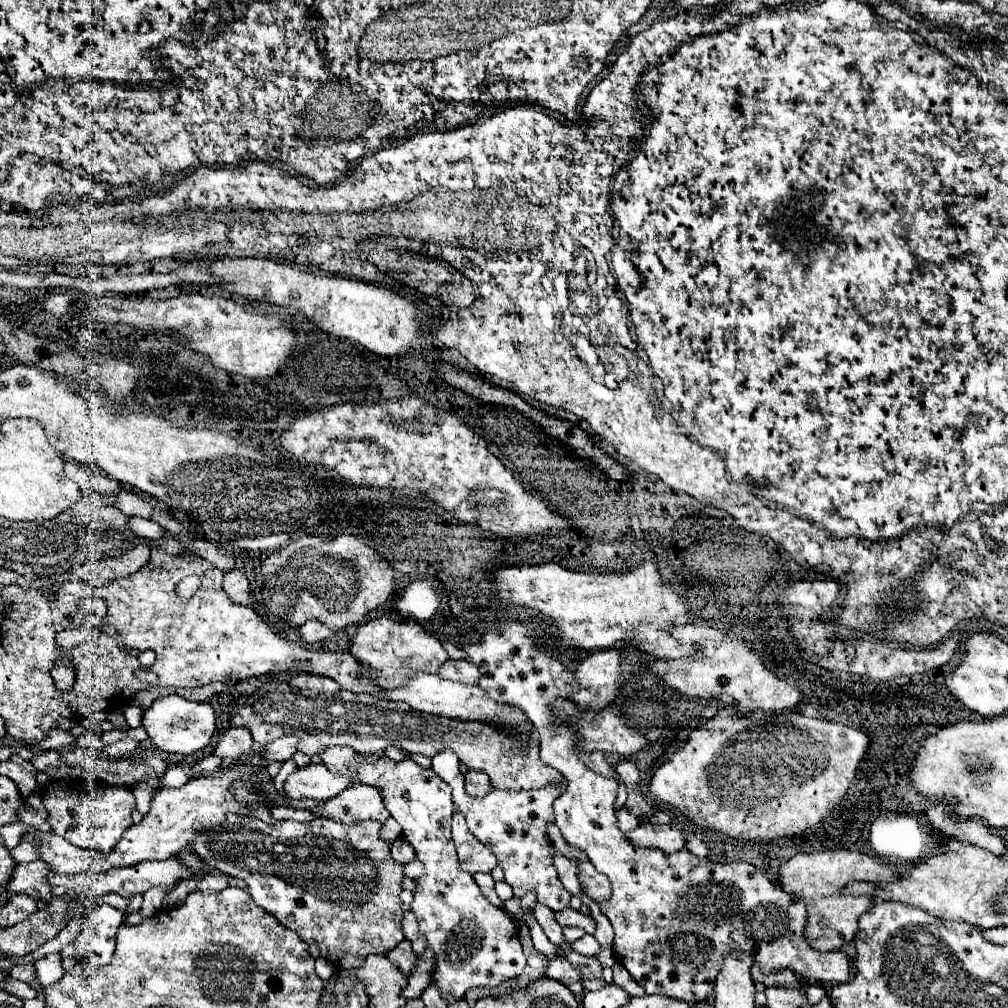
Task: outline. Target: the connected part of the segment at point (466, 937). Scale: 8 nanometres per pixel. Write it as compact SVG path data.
M328 747L326 751L320 751L322 761L326 767L334 769L336 775L346 773L350 769L354 773L354 781L374 785L382 791L386 809L390 815L400 823L402 837L416 849L416 857L424 861L426 873L416 879L416 893L412 901L412 911L416 913L420 921L420 931L428 939L428 947L436 953L436 971L434 981L438 983L442 995L446 995L448 1001L462 999L464 993L470 987L484 987L484 985L500 985L506 979L522 975L522 969L526 965L526 957L522 953L522 945L518 939L518 923L500 907L494 907L478 889L472 875L460 869L460 861L456 855L456 847L450 837L450 819L454 813L450 787L434 775L432 769L422 769L412 759L406 761L392 761L388 757L380 757L376 763L358 761L352 747Z

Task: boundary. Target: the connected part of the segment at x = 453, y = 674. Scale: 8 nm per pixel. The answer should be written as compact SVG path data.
M448 659L442 667L440 667L440 675L442 679L450 679L450 681L478 681L480 673L478 667L474 667L472 663L464 661L464 659Z

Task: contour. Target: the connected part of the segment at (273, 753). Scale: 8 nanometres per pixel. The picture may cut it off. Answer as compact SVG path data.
M288 735L288 737L280 737L276 741L272 741L270 745L264 747L262 755L266 761L288 761L292 759L292 755L296 753L296 745L298 745L298 739L294 735Z

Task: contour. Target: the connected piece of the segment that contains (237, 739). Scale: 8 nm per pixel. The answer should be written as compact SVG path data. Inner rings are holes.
M230 727L224 733L224 737L218 741L214 755L218 755L220 759L230 757L230 759L238 761L252 751L252 745L254 745L252 733L246 727Z

